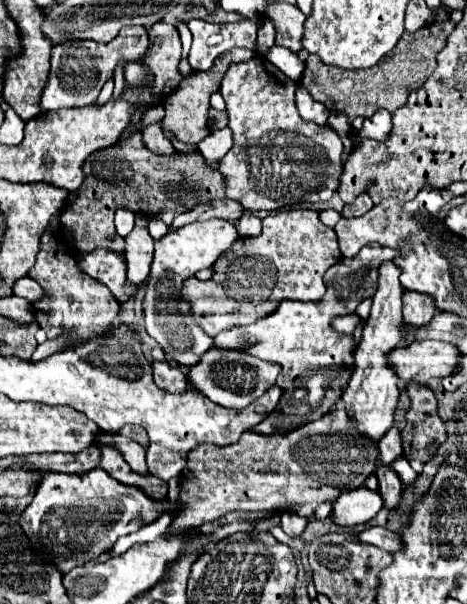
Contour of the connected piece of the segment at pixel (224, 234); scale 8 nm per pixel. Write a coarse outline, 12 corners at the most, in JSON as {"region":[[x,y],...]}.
{"region":[[210,218],[156,240],[142,300],[146,332],[194,366],[210,350],[180,298],[240,238]]}

